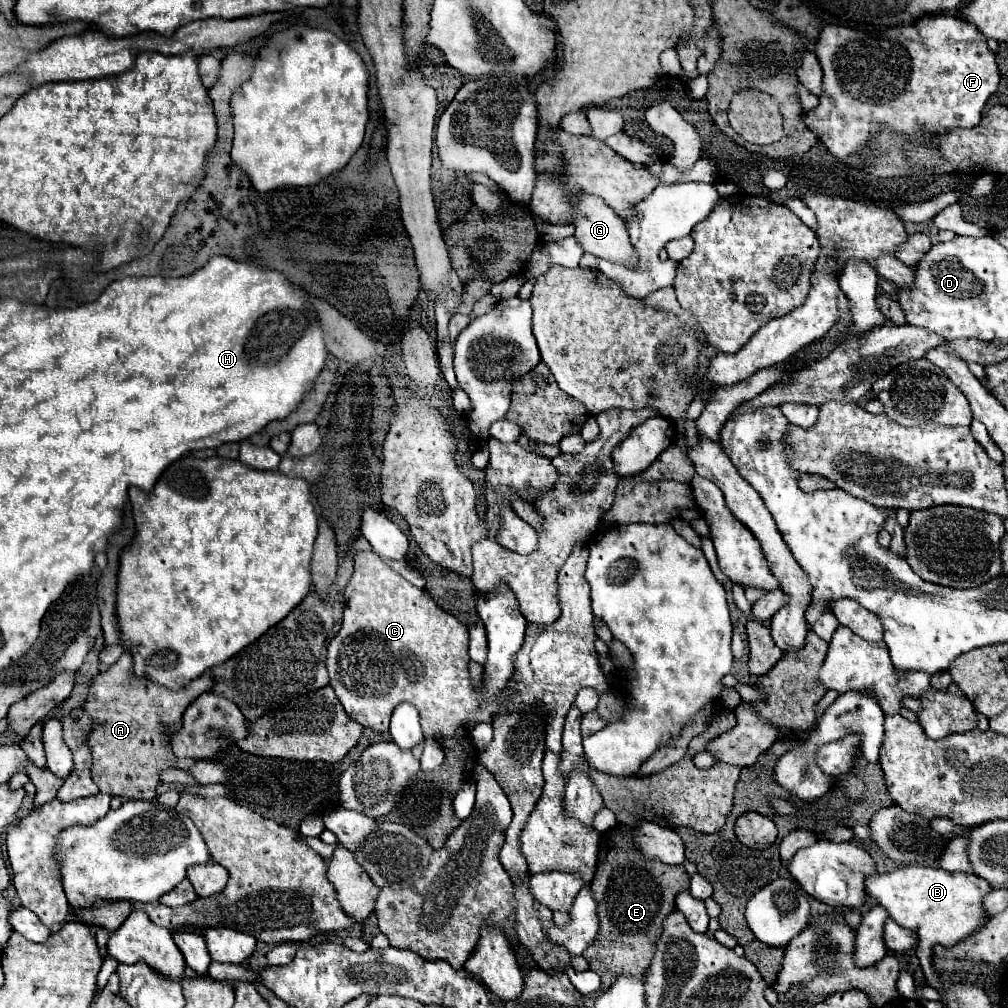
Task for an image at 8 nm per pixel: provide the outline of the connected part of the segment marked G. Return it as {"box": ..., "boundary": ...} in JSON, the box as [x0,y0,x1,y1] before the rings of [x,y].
{"box":[576,195,638,269],"boundary":[[[582,195],[576,203],[576,237],[582,243],[586,253],[592,253],[600,259],[612,261],[612,263],[620,263],[626,265],[630,269],[636,267],[638,259],[636,259],[636,251],[632,251],[632,243],[628,239],[628,229],[624,227],[624,221],[596,195]]]}

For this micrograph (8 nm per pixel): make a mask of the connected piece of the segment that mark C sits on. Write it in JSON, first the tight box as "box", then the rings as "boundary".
{"box":[326,551,504,737],"boundary":[[[362,551],[354,557],[354,575],[348,581],[344,595],[344,619],[340,631],[328,645],[326,667],[330,673],[330,685],[350,719],[372,731],[388,731],[388,721],[396,705],[412,703],[420,713],[426,737],[438,733],[452,737],[456,729],[468,721],[482,723],[492,721],[498,715],[498,707],[504,697],[502,693],[488,705],[484,701],[484,691],[472,691],[468,670],[468,629],[456,617],[444,613],[428,591],[414,587],[374,551]]]}

